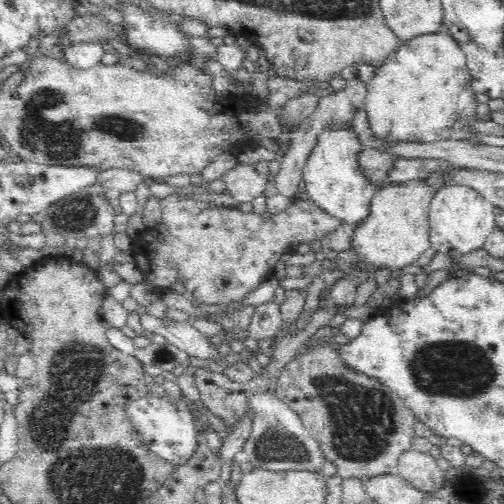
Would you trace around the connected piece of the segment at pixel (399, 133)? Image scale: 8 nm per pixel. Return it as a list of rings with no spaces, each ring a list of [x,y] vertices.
[[[445,28],[400,42],[396,52],[388,56],[388,60],[379,65],[375,69],[375,75],[366,82],[368,96],[364,100],[364,106],[372,134],[377,139],[388,141],[478,140],[480,132],[472,129],[472,122],[477,120],[478,100],[476,89],[472,85],[472,75],[466,64],[465,50]]]

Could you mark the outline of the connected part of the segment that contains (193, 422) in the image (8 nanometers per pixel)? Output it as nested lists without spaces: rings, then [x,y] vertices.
[[[149,392],[142,398],[130,400],[126,405],[125,413],[127,420],[140,436],[140,440],[148,446],[148,450],[176,469],[184,466],[196,454],[198,442],[205,438],[208,428],[198,404],[185,396],[172,400],[170,394]]]

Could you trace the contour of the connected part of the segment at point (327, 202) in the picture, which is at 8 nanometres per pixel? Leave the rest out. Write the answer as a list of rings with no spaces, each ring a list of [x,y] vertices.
[[[345,125],[338,131],[323,132],[318,136],[318,144],[308,157],[303,170],[306,192],[318,208],[338,220],[339,226],[356,230],[368,216],[370,204],[378,189],[360,170],[357,156],[362,150],[356,133]]]

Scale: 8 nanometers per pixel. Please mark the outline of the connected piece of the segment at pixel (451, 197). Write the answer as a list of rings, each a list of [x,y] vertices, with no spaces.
[[[444,185],[432,199],[429,210],[431,247],[450,259],[482,249],[488,236],[497,227],[495,206],[473,188]]]

